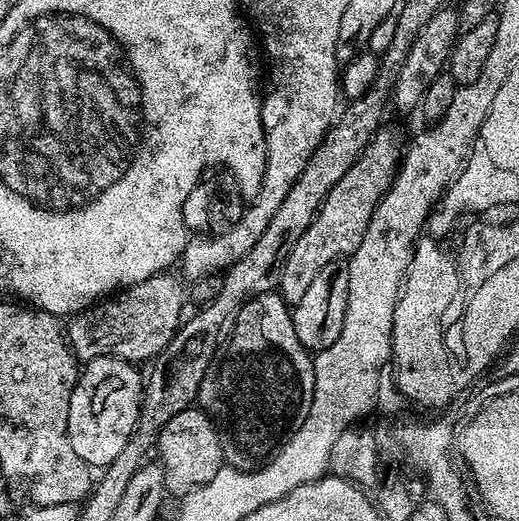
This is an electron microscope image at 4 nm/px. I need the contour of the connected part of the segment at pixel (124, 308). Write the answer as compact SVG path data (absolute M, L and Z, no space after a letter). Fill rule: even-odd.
M172 271L156 273L150 279L113 292L75 314L69 320L72 322L66 325L72 352L84 363L100 356L120 357L133 363L155 359L182 324L180 312L184 309L184 289L180 286L181 278L174 274Z

